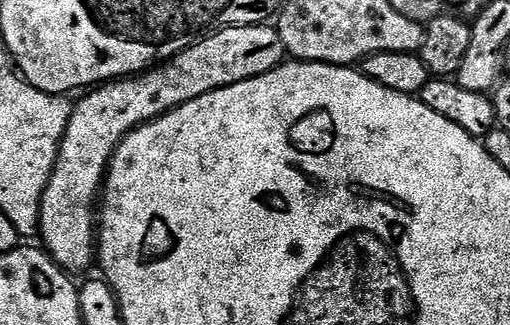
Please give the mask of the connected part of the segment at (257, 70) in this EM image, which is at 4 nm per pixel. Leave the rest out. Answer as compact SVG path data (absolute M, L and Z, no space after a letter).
M262 23L232 25L212 30L203 36L199 42L177 53L172 59L160 62L158 65L140 71L137 75L129 75L114 81L108 81L94 89L88 90L80 103L72 108L71 121L63 134L59 146L59 157L51 181L43 194L43 208L39 212L39 228L43 235L42 246L48 255L68 273L83 271L97 259L97 204L101 199L103 184L107 178L107 169L111 159L119 147L121 140L130 131L143 123L149 123L158 115L172 111L174 107L185 105L197 97L218 87L228 87L237 81L245 81L249 77L257 77L261 73L269 73L284 62L285 52L283 41L274 26Z

